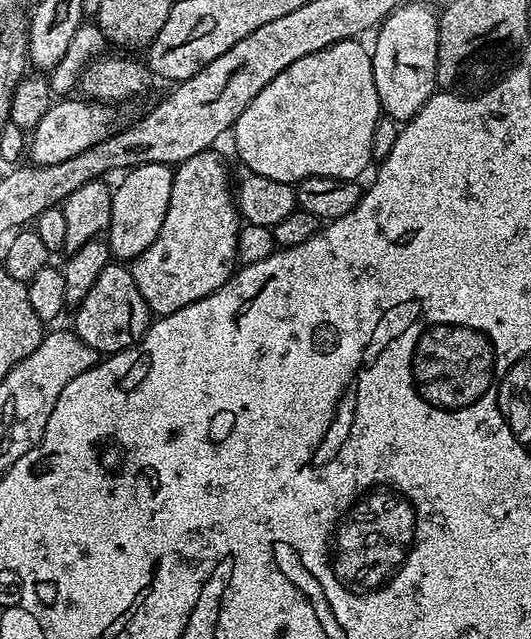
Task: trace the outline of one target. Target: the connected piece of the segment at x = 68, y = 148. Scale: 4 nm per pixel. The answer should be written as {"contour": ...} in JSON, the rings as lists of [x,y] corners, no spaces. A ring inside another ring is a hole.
{"contour":[[[65,96],[54,101],[47,108],[47,112],[43,112],[43,120],[39,120],[39,124],[31,131],[31,137],[27,142],[27,154],[32,165],[50,166],[51,164],[63,164],[63,160],[71,160],[71,156],[79,156],[79,152],[83,152],[121,131],[123,119],[121,119],[120,112],[116,110],[118,108],[116,105],[110,104],[108,101],[82,101],[80,102],[77,96]]]}

